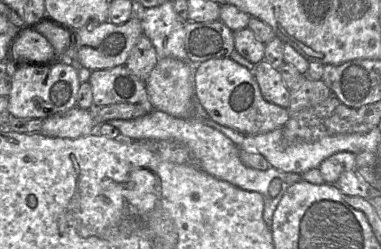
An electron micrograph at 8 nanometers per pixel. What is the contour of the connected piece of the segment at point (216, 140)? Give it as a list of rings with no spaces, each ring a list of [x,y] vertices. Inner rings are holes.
[[[153,110],[138,118],[129,120],[112,119],[107,121],[107,123],[117,128],[120,132],[120,136],[125,139],[168,140],[182,144],[194,156],[200,166],[200,170],[240,189],[261,194],[264,200],[263,220],[269,227],[272,223],[274,211],[282,195],[289,186],[302,180],[301,174],[282,172],[271,166],[266,170],[257,170],[247,167],[240,160],[239,152],[241,150],[224,134],[210,127],[197,116],[177,118],[163,111]],[[276,178],[282,181],[281,190],[275,196],[271,196],[268,190],[269,184]]]

